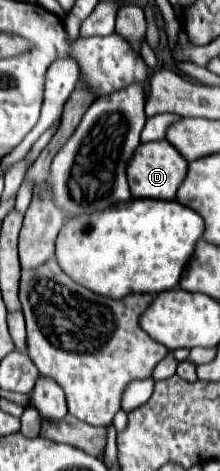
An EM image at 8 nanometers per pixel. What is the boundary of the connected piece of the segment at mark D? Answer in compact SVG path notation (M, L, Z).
M159 140L155 144L141 144L131 158L131 166L127 166L127 178L133 198L159 198L159 200L175 200L179 186L187 176L189 162L179 154L179 150L167 140Z

